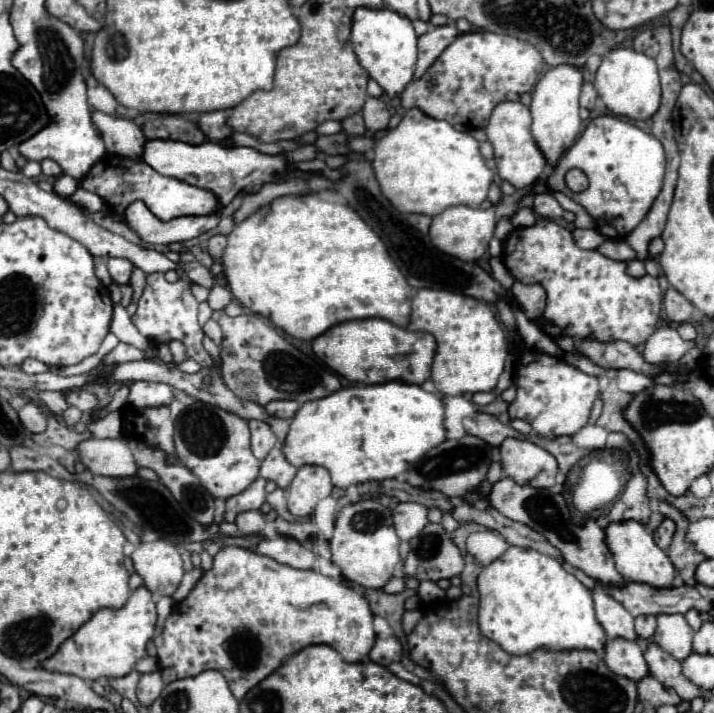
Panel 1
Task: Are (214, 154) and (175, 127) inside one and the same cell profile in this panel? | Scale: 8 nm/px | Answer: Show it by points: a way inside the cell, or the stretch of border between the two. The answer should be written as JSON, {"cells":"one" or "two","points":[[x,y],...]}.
{"cells":"two","points":[[147,140],[185,142],[187,145],[192,146],[199,146],[211,141]]}

